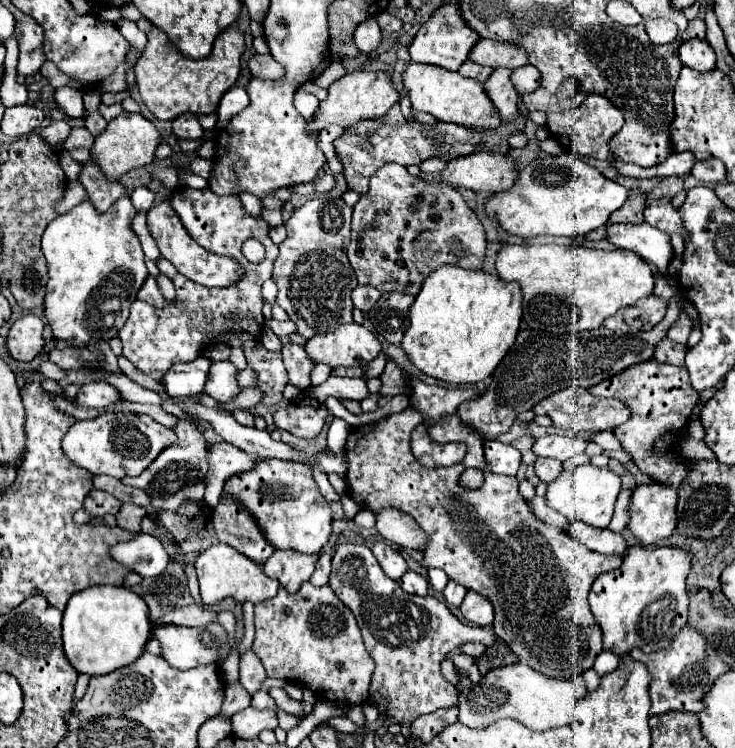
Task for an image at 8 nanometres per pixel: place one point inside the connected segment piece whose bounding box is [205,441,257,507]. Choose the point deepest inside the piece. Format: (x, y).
(225, 460)

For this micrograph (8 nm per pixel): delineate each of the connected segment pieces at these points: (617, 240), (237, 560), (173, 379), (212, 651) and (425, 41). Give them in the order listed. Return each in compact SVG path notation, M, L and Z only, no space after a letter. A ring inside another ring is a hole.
M649 223L641 225L607 225L609 241L619 249L635 251L639 257L655 263L659 271L665 271L673 255L669 235L651 227Z
M211 545L209 549L205 549L197 561L195 561L195 569L197 569L197 577L199 577L199 585L201 585L201 599L205 605L217 605L227 597L233 597L237 603L245 603L251 601L261 603L267 601L271 597L277 595L279 591L279 583L275 583L275 579L269 579L261 565L253 563L251 559L247 559L245 555L241 555L239 551L235 551L229 545Z
M197 357L191 363L179 363L171 367L163 375L161 383L169 393L169 397L179 397L179 395L193 397L203 391L209 367L211 367L211 361L207 357Z
M219 623L205 627L155 625L153 637L161 645L161 657L175 669L193 669L215 663L221 645L227 641L227 631Z
M451 1L449 5L441 5L419 29L413 43L409 45L409 55L413 63L425 63L425 65L437 65L447 71L457 71L461 63L467 61L471 47L479 41L479 35L471 31L465 21L461 19L457 1Z

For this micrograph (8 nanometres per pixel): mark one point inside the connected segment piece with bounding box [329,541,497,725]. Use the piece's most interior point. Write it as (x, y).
(408, 636)

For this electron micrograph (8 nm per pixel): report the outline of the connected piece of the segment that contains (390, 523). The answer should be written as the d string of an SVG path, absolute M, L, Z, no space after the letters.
M383 509L377 513L377 531L391 543L423 551L427 545L427 533L415 523L411 515L397 509Z

